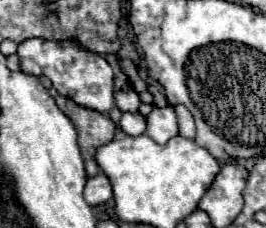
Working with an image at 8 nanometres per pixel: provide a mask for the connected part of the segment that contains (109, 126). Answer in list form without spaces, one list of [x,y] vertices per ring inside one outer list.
[[[57,96],[55,102],[77,128],[77,144],[79,144],[81,156],[85,160],[87,176],[97,176],[101,172],[101,168],[95,160],[95,152],[99,146],[113,140],[113,136],[115,136],[113,122],[101,112],[95,112],[95,110],[75,104],[71,98]]]

